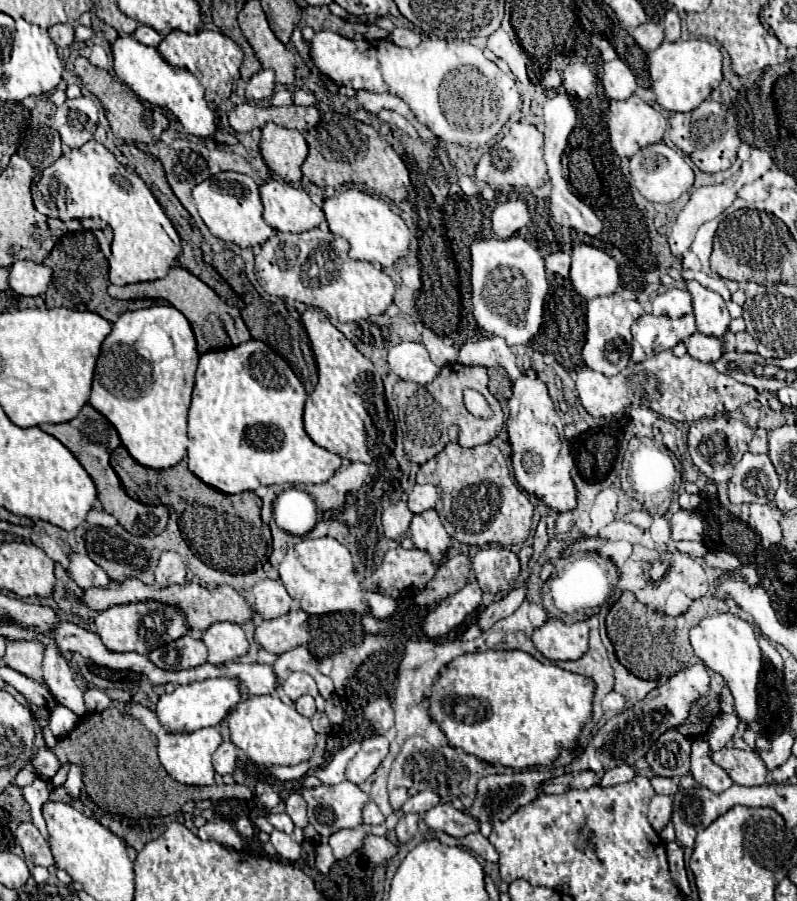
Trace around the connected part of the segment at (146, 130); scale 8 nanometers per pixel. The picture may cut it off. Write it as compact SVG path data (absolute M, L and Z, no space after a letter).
M76 58L74 74L82 80L84 88L90 90L102 102L102 106L106 110L106 118L110 122L110 128L112 128L114 136L118 136L118 138L122 138L125 141L130 140L133 143L154 144L168 127L169 121L167 118L142 118L144 104L138 100L138 96L124 82L116 80L108 70L92 66L86 58Z

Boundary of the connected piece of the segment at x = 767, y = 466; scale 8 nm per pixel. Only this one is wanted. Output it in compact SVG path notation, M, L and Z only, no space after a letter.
M746 452L728 482L728 496L732 504L768 504L774 500L778 484L780 478L768 454Z

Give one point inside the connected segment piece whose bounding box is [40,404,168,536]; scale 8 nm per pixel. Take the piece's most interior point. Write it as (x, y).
(88, 436)

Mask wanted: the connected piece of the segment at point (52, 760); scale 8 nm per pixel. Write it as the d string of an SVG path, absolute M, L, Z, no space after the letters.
M42 748L42 750L36 754L36 758L32 760L32 766L34 766L34 770L36 770L40 776L52 778L52 776L58 772L60 762L58 762L58 758L56 758L50 750Z

